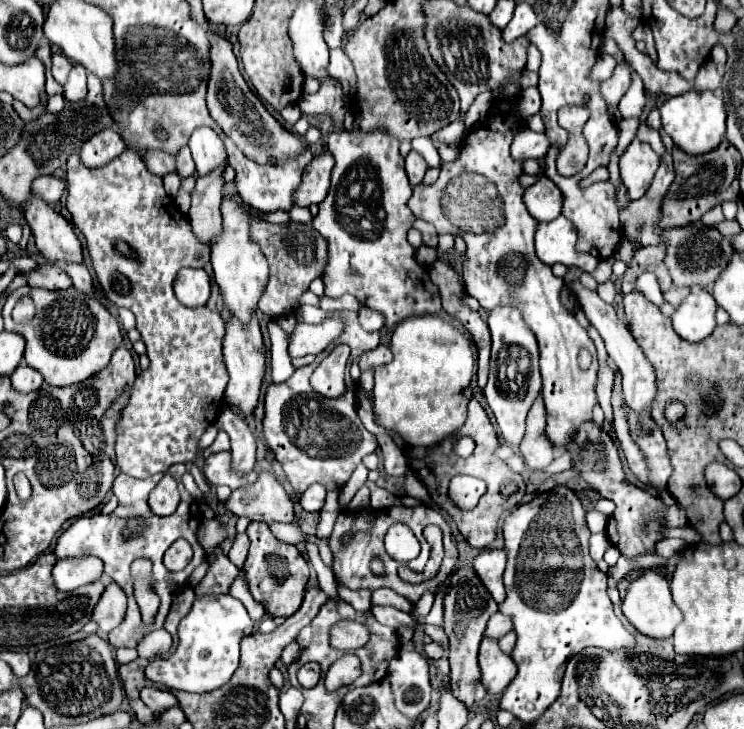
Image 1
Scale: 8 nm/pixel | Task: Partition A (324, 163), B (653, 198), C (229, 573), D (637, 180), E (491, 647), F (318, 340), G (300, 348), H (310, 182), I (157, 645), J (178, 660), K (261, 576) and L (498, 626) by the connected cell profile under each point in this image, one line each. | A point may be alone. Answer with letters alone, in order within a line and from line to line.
A H
B
C
D
E
F G
I
J
K
L

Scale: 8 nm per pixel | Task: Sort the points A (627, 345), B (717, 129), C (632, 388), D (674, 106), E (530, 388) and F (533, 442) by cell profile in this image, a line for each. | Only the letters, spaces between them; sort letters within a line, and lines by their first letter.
A C
B D
E
F

